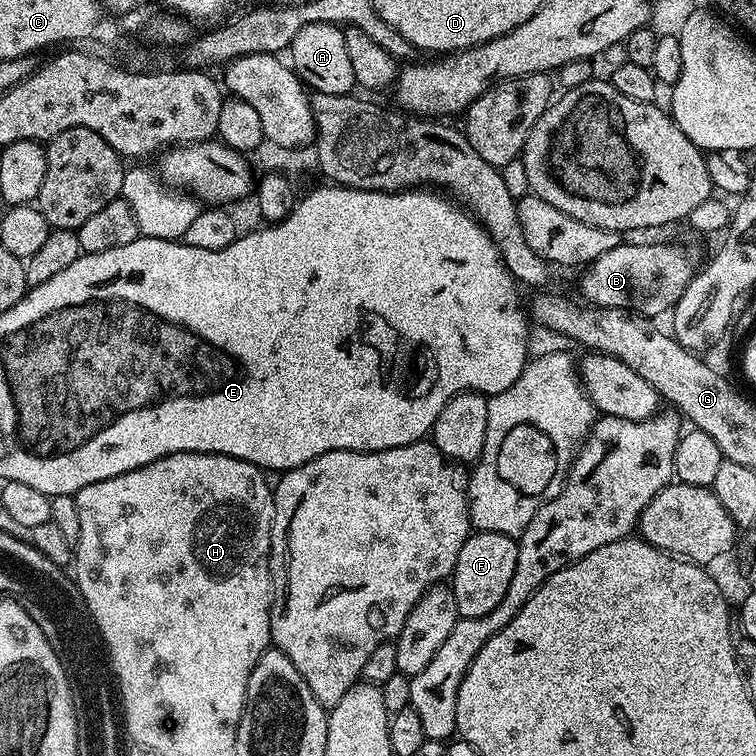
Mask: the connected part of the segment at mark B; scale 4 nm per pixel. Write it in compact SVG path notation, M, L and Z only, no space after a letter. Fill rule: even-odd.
M623 242L583 269L580 292L589 305L627 308L649 318L671 313L678 298L698 271L698 263L680 244L629 244Z

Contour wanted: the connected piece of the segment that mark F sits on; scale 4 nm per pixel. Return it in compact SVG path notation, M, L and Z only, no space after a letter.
M473 531L462 542L462 550L458 550L458 562L450 577L450 587L454 594L454 602L458 602L458 614L466 618L482 618L482 614L490 614L502 602L506 590L510 586L510 578L514 578L514 566L518 566L518 543L513 537L493 532Z

